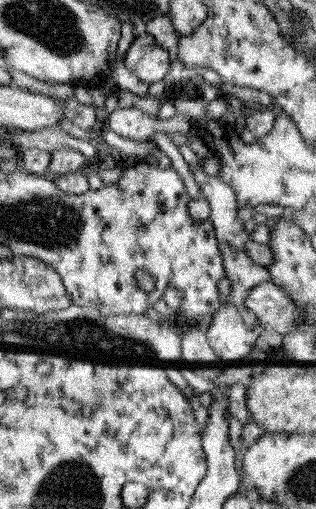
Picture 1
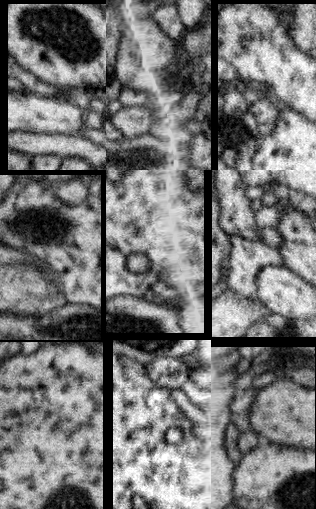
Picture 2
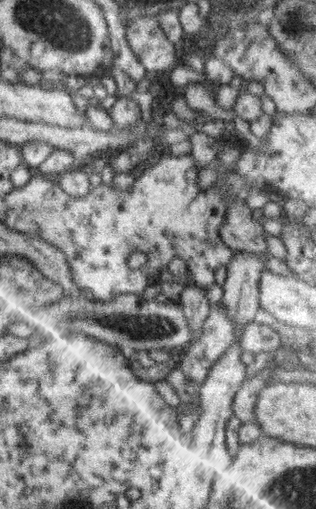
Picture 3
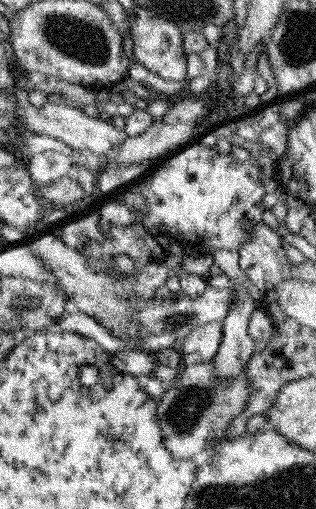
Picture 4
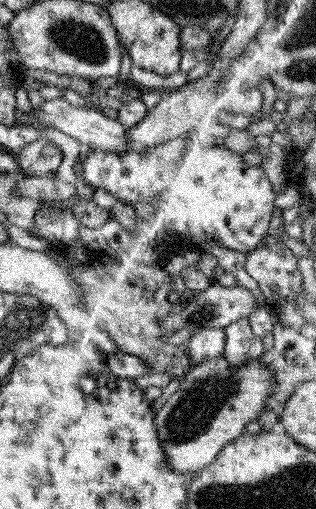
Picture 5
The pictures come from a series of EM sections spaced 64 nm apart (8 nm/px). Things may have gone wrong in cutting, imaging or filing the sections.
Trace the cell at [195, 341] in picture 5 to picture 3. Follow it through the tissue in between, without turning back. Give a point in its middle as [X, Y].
[218, 333]

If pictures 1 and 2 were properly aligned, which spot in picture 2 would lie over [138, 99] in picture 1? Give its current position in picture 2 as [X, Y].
[142, 96]

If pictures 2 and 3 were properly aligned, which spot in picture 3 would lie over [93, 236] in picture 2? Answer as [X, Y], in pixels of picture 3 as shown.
[93, 222]

